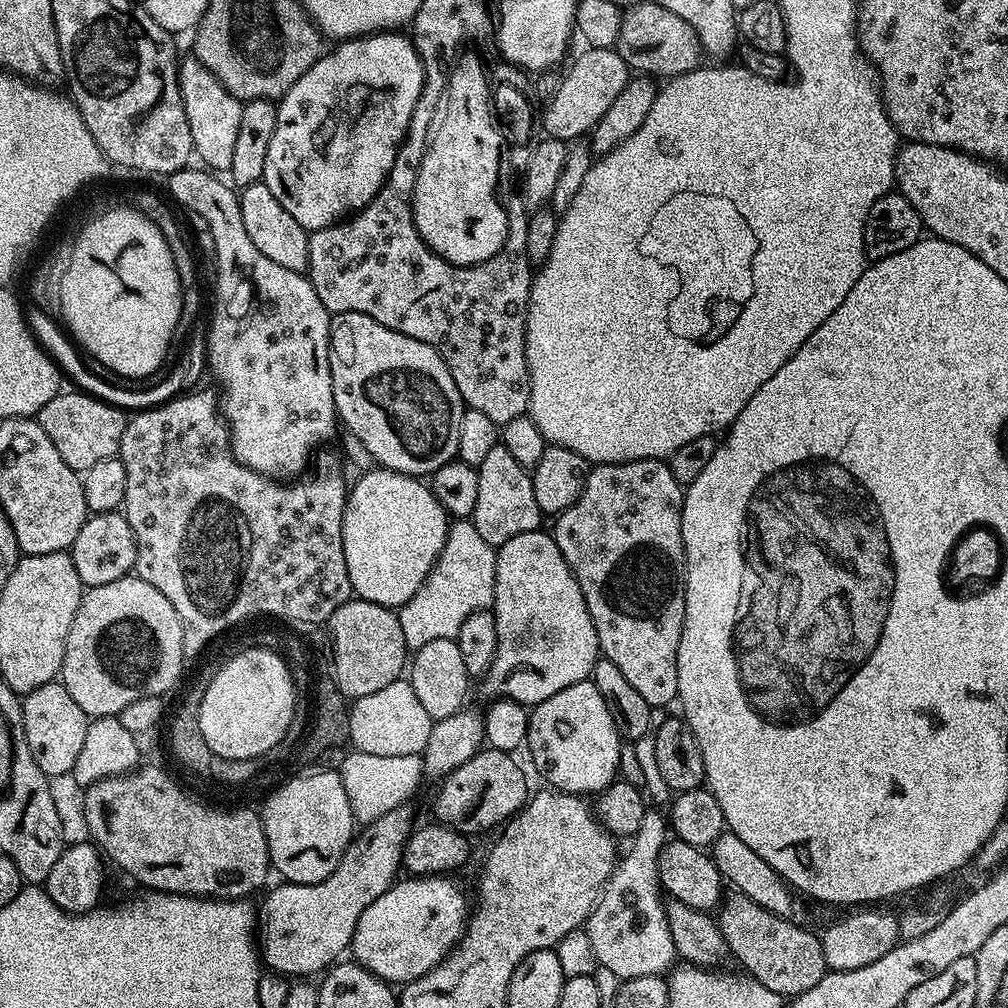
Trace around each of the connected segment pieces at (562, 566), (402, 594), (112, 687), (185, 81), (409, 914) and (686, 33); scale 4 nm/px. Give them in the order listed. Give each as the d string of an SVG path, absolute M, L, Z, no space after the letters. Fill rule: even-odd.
M544 530L518 534L518 538L510 538L510 542L499 545L497 554L497 576L496 576L496 601L494 605L494 615L496 617L496 629L498 630L498 650L494 654L494 662L490 666L488 675L483 677L482 684L492 698L503 698L514 700L523 706L535 706L541 704L546 698L558 694L558 690L566 690L566 686L574 686L578 682L591 677L596 661L601 659L600 643L598 634L594 630L594 622L590 618L590 610L586 606L586 598L562 554L558 550L555 535L544 533Z
M372 466L356 485L351 485L344 502L342 542L353 593L359 599L399 610L418 594L419 588L436 566L447 542L449 527L450 517L444 504L421 477L407 476L390 468Z
M129 574L106 586L94 586L80 597L78 614L66 638L66 654L60 667L59 679L70 690L74 702L90 718L119 716L130 702L147 696L163 697L180 680L184 672L184 627L166 594L159 592L140 576Z
M188 54L185 60L183 57L179 61L178 75L182 102L186 110L186 122L190 122L190 138L195 155L201 156L209 169L227 170L234 158L234 146L238 139L241 101L231 96L226 86L222 86L220 79L206 66L202 66L202 62L197 60L195 55Z
M417 875L415 878L397 879L392 887L382 894L358 918L358 926L352 935L350 952L355 963L363 964L375 976L393 986L403 986L411 980L422 978L431 968L437 968L448 953L460 943L460 937L470 919L470 904L464 901L460 888L447 875Z
M655 2L636 4L623 13L620 39L616 42L615 49L628 63L629 69L636 71L637 68L640 71L637 73L647 74L652 78L681 76L693 72L702 64L700 60L702 49L698 34L694 34L691 26L682 22L678 14L670 14L670 10L658 6Z

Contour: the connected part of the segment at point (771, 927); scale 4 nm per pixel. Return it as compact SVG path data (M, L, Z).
M739 894L729 895L719 909L718 923L731 955L736 955L753 979L766 986L766 990L774 990L779 996L801 996L810 990L810 986L822 982L824 973L829 971L817 933L807 932L804 924L770 914L758 906L758 902L750 902L750 898Z

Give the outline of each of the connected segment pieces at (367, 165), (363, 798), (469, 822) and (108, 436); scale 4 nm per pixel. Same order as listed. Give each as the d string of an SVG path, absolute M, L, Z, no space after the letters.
M389 30L387 32L373 32L370 36L358 36L351 40L346 40L335 45L333 52L325 51L319 60L290 86L290 90L280 97L276 109L276 125L274 126L274 138L270 138L270 150L266 150L266 166L264 167L264 179L262 183L294 214L294 218L302 227L309 230L318 228L328 228L347 217L355 214L361 208L365 208L370 201L380 193L380 187L388 181L390 170L394 166L396 156L400 153L400 146L404 143L404 138L408 134L408 127L412 121L412 115L416 109L418 98L424 89L424 62L416 45L407 35L403 36L403 31Z
M349 751L350 754L339 765L340 776L350 798L352 812L361 825L375 822L382 814L395 812L420 788L420 780L425 779L424 763L421 755L378 755L364 751Z
M481 747L462 766L439 781L440 789L432 800L432 812L437 821L463 834L484 832L512 819L530 799L528 780L520 769L517 757L510 752Z
M83 390L76 392L61 391L60 395L50 398L46 406L38 413L38 422L46 430L46 438L54 442L54 450L62 454L62 462L73 468L78 474L90 470L102 458L116 456L120 450L126 416L121 409L99 396L93 396Z

